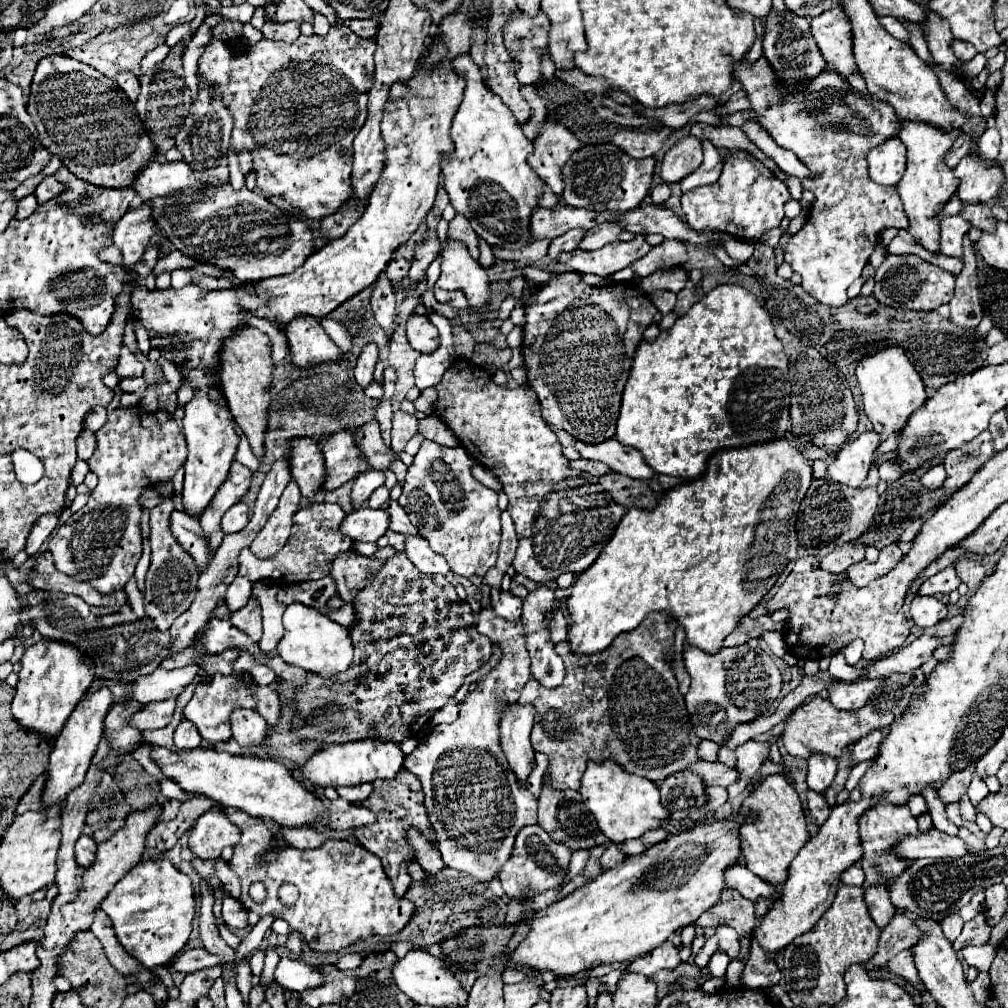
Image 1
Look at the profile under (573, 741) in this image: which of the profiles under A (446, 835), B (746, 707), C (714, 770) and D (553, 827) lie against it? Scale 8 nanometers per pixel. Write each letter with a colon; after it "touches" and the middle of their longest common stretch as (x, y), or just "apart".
A: touches (521, 689)
B: touches (690, 720)
C: touches (694, 762)
D: touches (560, 789)

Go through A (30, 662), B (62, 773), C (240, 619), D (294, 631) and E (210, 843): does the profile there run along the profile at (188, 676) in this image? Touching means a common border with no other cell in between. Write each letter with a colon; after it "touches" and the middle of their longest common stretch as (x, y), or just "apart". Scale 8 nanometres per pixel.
A: touches (90, 685)
B: touches (107, 688)
C: apart
D: apart
E: apart

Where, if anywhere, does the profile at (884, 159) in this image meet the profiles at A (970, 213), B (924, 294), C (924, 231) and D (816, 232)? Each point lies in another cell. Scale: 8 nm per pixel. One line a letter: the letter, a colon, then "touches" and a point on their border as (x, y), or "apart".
A: apart
B: apart
C: touches (906, 158)
D: touches (868, 170)

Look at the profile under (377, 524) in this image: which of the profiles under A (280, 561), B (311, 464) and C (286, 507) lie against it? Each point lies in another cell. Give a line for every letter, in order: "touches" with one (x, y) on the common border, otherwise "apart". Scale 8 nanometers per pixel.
A: touches (342, 532)
B: apart
C: apart

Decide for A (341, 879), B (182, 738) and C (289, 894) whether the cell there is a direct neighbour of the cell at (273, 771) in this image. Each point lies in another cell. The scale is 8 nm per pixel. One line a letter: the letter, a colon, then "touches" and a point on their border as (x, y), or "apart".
A: touches (245, 812)
B: touches (187, 748)
C: apart

